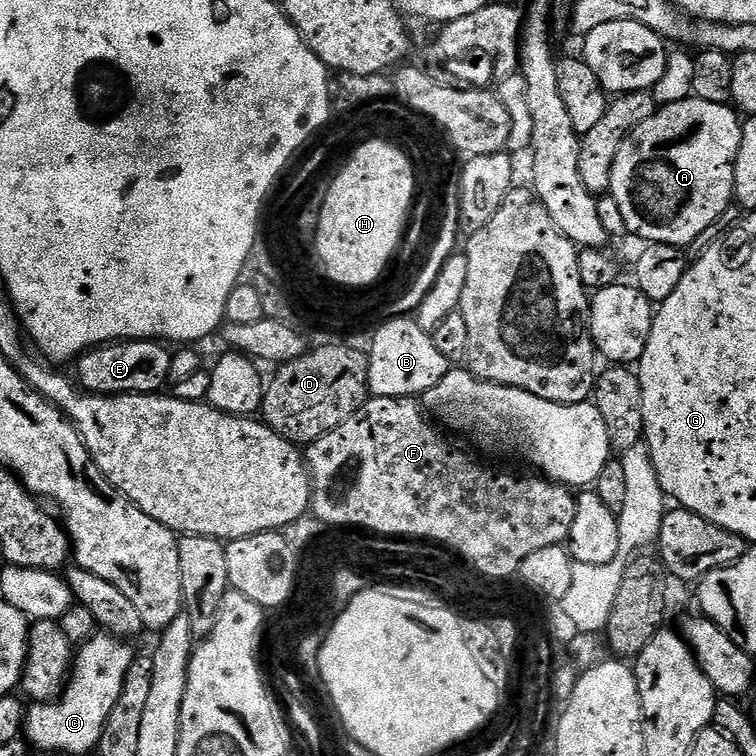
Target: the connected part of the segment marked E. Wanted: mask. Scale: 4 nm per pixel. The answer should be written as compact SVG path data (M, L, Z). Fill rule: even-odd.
M126 340L102 344L99 348L89 348L83 356L75 361L74 367L76 367L77 376L75 376L75 379L85 393L98 396L134 396L159 393L163 389L160 387L169 383L168 375L172 365L172 352L164 348L167 347L155 340Z

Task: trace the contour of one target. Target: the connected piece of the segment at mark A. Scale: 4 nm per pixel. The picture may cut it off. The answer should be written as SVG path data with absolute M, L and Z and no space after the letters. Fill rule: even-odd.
M695 98L688 100L676 100L673 104L668 104L664 109L653 111L651 116L636 125L636 129L628 135L622 142L618 154L614 158L614 166L610 174L610 195L625 219L627 231L633 236L641 236L648 244L669 244L675 248L684 248L692 244L728 207L733 207L734 197L734 162L738 158L738 146L742 142L742 120L735 107L718 102L706 102Z

